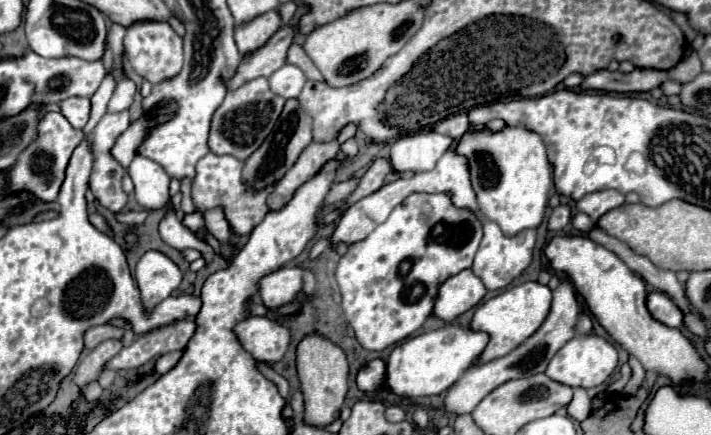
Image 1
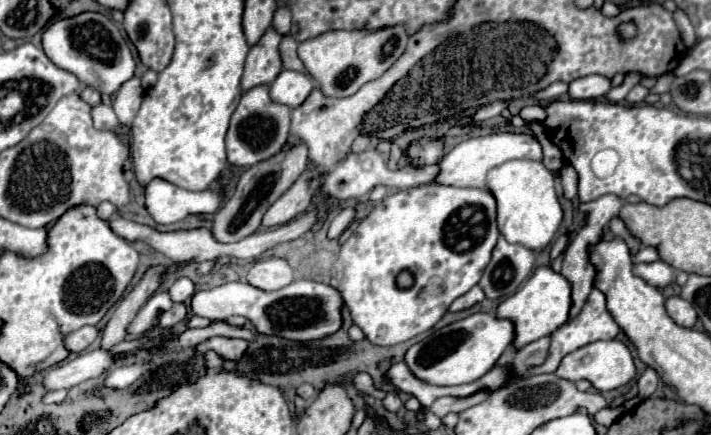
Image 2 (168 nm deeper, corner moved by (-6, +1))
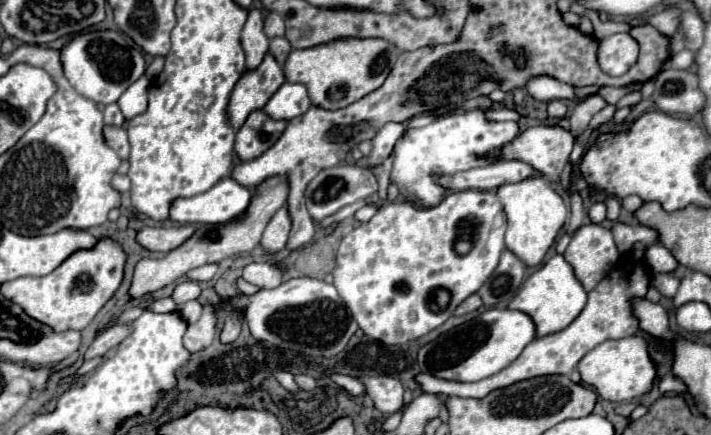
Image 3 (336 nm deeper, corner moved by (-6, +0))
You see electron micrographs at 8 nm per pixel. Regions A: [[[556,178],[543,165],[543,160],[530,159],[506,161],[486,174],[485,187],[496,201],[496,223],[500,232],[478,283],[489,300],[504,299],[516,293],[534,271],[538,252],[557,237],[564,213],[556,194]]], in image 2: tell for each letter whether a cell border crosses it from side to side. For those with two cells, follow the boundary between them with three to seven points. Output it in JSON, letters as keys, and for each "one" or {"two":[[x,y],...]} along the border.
{"A":{"two":[[500,236],[509,242],[522,244],[537,252]]}}

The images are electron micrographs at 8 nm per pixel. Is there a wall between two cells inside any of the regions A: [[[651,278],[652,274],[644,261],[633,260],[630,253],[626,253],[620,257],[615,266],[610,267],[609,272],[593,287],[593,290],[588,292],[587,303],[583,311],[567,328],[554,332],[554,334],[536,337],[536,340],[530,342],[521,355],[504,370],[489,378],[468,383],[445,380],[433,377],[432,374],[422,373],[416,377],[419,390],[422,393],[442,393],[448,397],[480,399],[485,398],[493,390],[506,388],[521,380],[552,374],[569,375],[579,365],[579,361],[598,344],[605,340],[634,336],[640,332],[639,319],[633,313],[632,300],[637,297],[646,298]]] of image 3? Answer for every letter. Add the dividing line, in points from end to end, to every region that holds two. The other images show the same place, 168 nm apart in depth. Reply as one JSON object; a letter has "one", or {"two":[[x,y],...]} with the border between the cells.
{"A":"one"}

